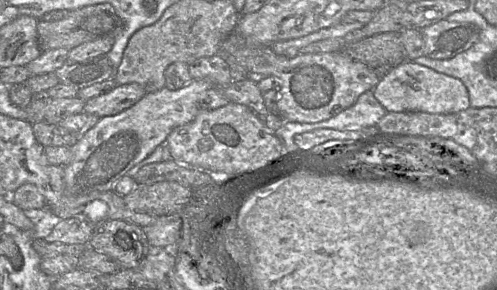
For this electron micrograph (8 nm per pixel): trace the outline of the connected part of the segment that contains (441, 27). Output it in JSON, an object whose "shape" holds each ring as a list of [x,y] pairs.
{"shape":[[[440,20],[421,30],[425,56],[449,59],[472,47],[480,37],[480,30],[470,23]]]}

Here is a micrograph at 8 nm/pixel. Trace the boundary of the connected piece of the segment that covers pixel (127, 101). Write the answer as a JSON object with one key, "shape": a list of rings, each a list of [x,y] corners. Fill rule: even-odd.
{"shape":[[[137,83],[117,85],[108,93],[87,100],[83,112],[99,118],[113,116],[136,104],[145,94]]]}

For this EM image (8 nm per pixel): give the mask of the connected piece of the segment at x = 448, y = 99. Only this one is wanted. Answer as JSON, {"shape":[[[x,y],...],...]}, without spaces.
{"shape":[[[405,60],[394,67],[372,90],[375,98],[387,112],[450,114],[470,107],[469,93],[461,80],[415,63],[413,60]]]}

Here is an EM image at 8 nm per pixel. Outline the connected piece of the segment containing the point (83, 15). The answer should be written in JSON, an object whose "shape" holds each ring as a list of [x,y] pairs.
{"shape":[[[110,3],[84,6],[69,11],[64,18],[59,20],[48,21],[43,18],[37,20],[37,32],[41,52],[57,48],[71,50],[84,42],[101,38],[117,39],[121,36],[123,29],[124,23]]]}

